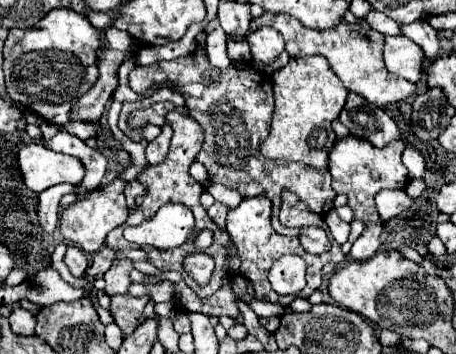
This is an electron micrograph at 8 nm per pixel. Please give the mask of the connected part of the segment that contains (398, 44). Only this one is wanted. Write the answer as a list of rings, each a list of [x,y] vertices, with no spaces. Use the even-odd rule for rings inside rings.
[[[403,35],[385,37],[383,41],[385,41],[385,47],[383,47],[385,67],[391,73],[397,73],[407,81],[417,83],[423,75],[423,61],[425,61],[423,49],[419,49],[417,43],[409,41]]]

